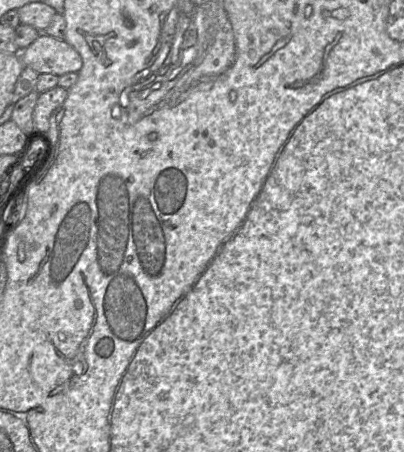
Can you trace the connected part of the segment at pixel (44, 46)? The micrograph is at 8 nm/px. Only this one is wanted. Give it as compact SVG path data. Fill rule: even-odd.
M45 33L38 38L19 56L25 67L38 74L54 74L62 76L70 72L78 73L82 67L82 59L78 52L64 39L57 39Z

